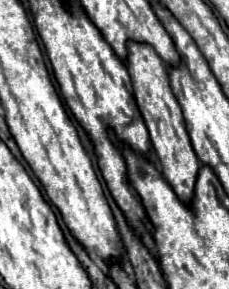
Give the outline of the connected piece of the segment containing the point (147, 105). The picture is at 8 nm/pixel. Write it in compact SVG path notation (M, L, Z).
M128 43L130 53L126 61L126 69L132 77L134 87L134 99L138 103L138 109L144 117L144 123L150 133L150 141L154 147L154 153L160 161L162 177L168 181L168 185L174 189L178 199L184 205L190 205L194 199L194 181L198 179L200 161L190 145L190 137L186 131L186 123L182 117L182 109L170 89L170 75L168 67L162 63L162 59L156 55L156 51L150 45L144 43Z

